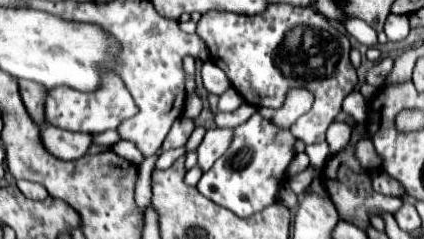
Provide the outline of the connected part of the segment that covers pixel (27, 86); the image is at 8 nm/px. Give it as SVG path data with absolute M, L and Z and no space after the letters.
M17 80L17 84L19 84L21 100L23 100L29 116L33 118L33 122L39 126L45 126L45 116L43 116L45 88L43 88L43 84L35 84L31 80Z

